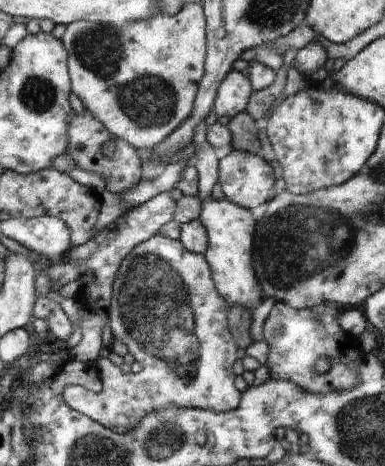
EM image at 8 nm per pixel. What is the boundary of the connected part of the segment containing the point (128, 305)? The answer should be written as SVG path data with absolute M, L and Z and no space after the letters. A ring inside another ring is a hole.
M158 232L148 240L141 242L141 244L136 246L121 262L120 272L118 272L117 278L113 283L113 298L109 306L109 313L110 332L112 332L116 340L120 340L120 342L126 344L128 352L134 356L135 360L143 364L143 369L138 373L125 373L120 371L120 367L114 365L104 356L102 359L96 361L98 368L100 368L101 381L104 383L104 388L99 393L95 393L94 391L85 389L82 385L69 385L68 388L64 390L65 401L69 403L75 411L88 415L96 422L102 423L102 426L108 427L110 430L120 434L129 433L144 416L158 409L176 410L176 408L192 407L193 409L206 409L214 411L215 413L225 413L238 408L241 404L242 393L236 388L234 372L232 372L232 364L236 362L238 350L236 350L235 338L230 334L230 330L228 330L228 304L226 304L226 298L218 292L217 288L214 288L214 283L213 273L205 255L188 250L180 239L174 240L162 236L161 233Z

